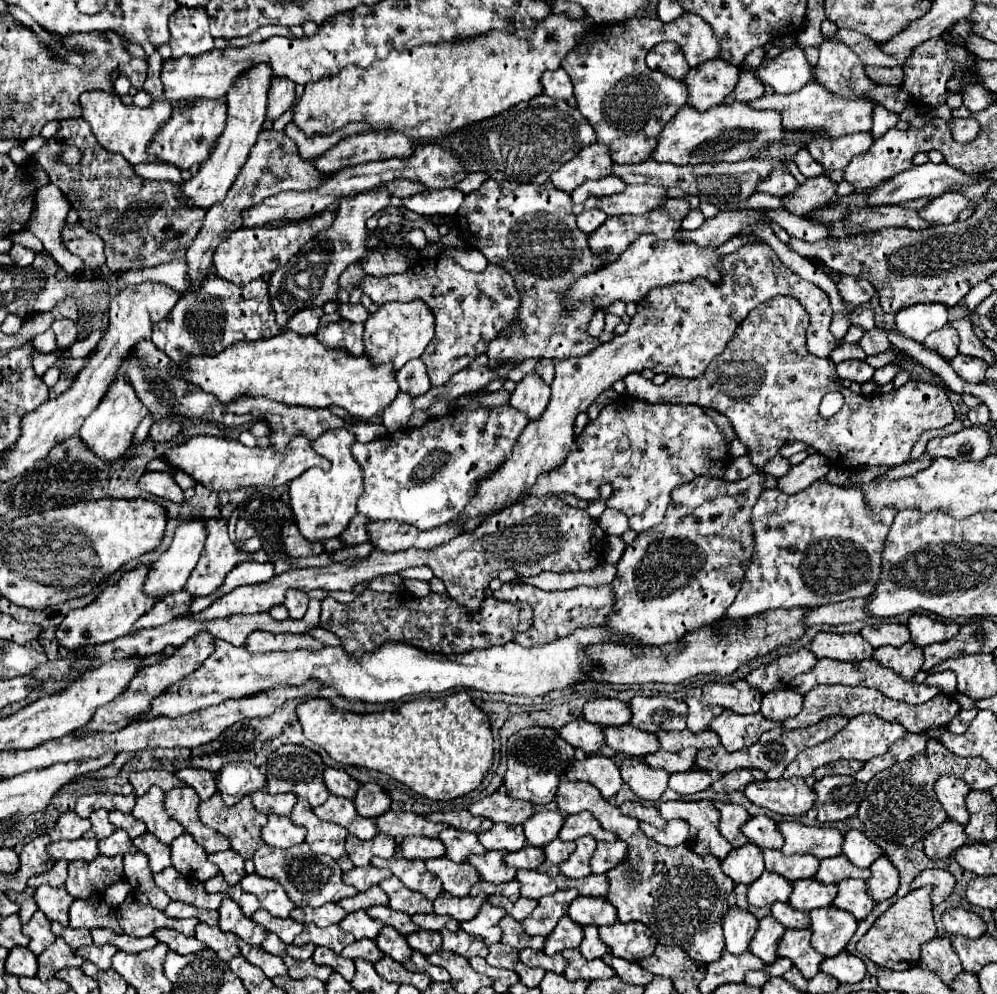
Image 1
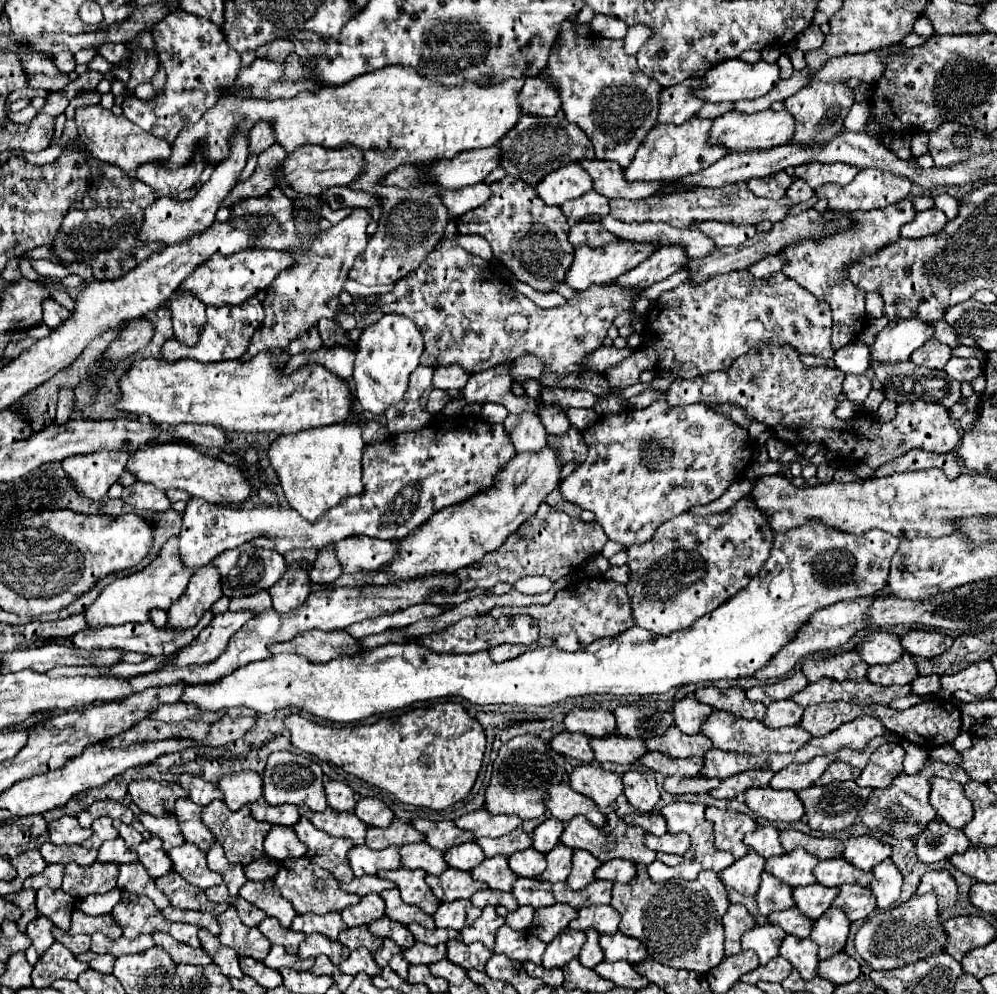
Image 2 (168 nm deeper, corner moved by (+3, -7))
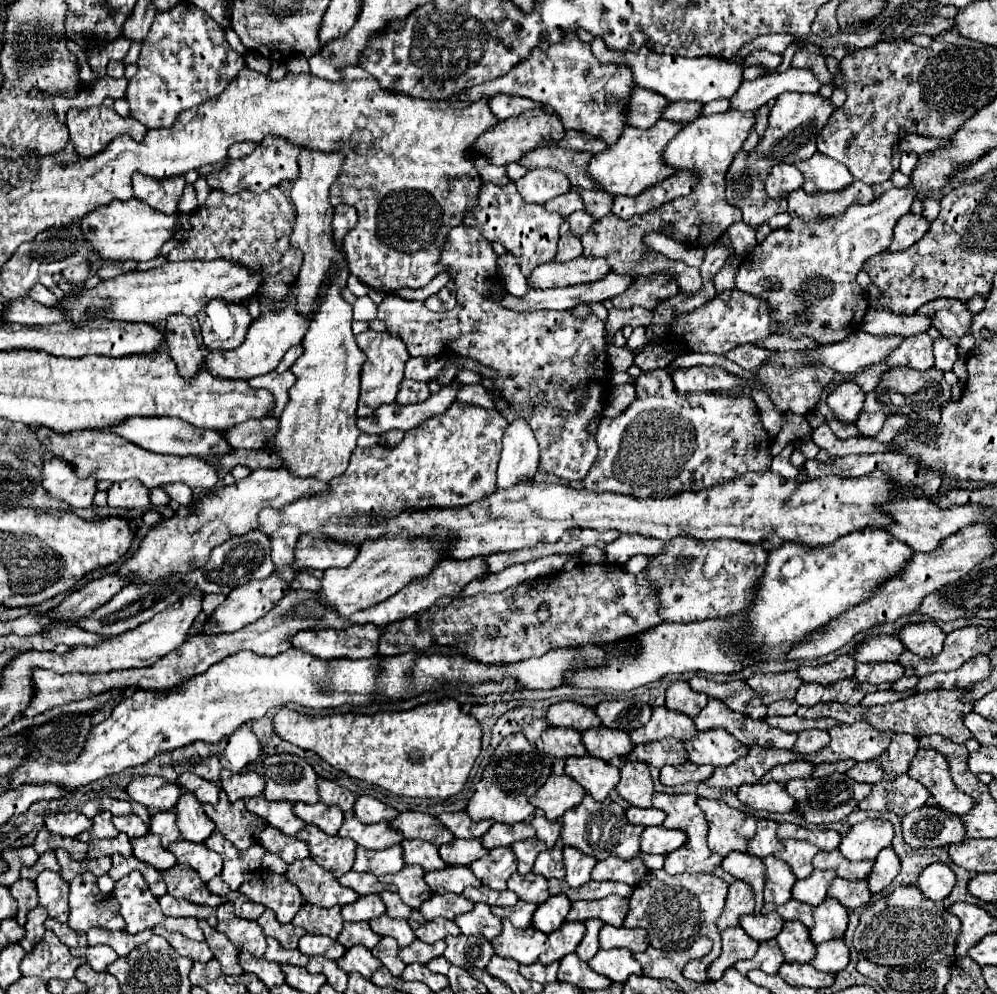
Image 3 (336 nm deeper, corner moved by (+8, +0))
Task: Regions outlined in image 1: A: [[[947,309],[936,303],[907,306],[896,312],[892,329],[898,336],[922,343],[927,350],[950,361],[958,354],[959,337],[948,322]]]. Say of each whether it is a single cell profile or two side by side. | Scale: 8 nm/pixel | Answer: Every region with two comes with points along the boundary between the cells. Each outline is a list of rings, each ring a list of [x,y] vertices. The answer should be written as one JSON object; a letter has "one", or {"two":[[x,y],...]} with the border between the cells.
{"A":{"two":[[948,322],[933,331],[922,343]]}}

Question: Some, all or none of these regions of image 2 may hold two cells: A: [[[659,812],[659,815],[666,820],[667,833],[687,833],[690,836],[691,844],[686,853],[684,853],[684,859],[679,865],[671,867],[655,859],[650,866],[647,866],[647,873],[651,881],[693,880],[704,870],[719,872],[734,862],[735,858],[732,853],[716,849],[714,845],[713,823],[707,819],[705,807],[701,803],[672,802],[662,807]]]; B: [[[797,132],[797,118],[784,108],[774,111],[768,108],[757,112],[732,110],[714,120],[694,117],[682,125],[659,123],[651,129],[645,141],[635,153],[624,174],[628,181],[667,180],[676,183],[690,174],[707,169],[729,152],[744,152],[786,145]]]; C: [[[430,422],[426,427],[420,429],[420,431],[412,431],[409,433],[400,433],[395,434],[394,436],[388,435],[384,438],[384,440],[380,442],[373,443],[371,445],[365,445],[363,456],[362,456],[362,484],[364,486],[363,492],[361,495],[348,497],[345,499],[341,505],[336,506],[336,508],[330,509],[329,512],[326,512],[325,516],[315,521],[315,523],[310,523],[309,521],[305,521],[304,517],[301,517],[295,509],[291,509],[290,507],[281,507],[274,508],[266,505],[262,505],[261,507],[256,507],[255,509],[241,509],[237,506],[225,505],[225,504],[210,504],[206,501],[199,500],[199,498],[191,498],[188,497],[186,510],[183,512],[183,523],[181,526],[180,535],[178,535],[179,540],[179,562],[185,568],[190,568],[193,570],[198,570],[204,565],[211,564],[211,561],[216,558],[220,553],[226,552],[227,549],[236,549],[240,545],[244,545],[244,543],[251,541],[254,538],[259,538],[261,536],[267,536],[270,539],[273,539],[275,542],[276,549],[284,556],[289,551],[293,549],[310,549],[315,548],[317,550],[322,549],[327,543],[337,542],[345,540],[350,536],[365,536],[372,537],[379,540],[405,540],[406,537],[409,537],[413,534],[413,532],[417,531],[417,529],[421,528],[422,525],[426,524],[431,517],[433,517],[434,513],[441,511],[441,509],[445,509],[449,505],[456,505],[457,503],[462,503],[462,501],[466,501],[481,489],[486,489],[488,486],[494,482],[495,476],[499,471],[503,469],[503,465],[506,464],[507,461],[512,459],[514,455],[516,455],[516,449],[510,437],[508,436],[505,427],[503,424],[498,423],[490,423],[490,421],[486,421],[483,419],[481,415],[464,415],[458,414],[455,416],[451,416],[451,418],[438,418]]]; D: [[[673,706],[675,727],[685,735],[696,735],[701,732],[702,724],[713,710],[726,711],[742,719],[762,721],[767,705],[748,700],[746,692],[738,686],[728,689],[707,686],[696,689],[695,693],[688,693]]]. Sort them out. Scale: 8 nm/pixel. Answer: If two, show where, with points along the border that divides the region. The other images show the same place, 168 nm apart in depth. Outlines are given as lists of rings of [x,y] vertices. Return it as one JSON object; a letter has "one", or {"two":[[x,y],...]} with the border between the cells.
{"A":"one","B":{"two":[[713,120],[709,130],[709,141],[722,144],[729,151]]},"C":"one","D":{"two":[[695,693],[695,698],[699,702],[707,704],[712,710]]}}

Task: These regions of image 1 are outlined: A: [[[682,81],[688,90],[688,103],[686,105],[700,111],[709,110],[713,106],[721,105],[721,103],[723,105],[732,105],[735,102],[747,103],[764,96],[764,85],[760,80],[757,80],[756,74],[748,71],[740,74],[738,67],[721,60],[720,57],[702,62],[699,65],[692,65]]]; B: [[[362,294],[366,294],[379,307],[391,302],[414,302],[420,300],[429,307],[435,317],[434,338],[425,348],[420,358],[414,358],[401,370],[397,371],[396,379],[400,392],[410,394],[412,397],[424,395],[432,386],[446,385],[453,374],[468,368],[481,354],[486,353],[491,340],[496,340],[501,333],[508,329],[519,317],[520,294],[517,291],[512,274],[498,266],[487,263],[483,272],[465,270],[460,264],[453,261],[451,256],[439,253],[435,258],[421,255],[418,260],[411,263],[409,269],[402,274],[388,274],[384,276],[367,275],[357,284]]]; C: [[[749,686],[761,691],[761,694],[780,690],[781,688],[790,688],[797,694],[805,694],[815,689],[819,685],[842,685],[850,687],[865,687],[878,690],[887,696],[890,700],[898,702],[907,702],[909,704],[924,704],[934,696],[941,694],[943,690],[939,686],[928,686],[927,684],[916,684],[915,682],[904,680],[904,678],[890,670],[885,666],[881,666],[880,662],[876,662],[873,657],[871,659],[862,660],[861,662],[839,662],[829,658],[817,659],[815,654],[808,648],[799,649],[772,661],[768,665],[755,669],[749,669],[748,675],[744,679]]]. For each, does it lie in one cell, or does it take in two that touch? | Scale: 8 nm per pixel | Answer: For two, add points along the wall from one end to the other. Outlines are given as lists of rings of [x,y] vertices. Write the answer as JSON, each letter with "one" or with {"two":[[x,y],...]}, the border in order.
{"A":{"two":[[741,74],[732,91],[723,102]]},"B":{"two":[[419,359],[426,365],[426,374],[432,385]]},"C":{"two":[[818,659],[813,667],[795,676],[788,683],[788,687]]}}

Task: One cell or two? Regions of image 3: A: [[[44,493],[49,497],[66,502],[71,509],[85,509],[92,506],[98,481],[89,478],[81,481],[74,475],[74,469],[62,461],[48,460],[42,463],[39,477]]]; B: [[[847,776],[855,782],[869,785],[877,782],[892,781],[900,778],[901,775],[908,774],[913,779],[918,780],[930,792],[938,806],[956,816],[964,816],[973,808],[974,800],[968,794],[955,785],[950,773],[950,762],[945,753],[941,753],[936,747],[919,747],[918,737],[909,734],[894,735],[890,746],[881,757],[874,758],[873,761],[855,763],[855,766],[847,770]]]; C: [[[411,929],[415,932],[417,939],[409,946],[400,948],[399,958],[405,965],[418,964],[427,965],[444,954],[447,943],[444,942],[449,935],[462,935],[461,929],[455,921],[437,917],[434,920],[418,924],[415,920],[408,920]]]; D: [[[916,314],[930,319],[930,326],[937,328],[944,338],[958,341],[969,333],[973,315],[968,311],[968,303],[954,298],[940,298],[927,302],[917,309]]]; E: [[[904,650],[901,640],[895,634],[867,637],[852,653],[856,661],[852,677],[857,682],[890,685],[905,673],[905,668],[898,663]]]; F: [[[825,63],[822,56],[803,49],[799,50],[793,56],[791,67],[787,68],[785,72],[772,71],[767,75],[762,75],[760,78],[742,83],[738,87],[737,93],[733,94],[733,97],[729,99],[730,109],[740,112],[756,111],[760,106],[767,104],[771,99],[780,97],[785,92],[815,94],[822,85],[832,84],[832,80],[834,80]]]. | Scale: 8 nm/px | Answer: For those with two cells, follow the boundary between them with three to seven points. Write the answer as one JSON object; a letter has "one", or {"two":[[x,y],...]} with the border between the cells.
{"A":"one","B":{"two":[[919,747],[909,765],[907,773]]},"C":{"two":[[417,939],[427,943],[432,943],[439,939],[443,940]]},"D":"one","E":{"two":[[897,662],[876,662],[856,663]]},"F":{"two":[[791,67],[807,69],[821,85]]}}

